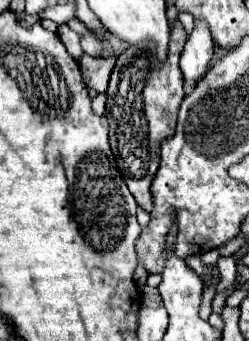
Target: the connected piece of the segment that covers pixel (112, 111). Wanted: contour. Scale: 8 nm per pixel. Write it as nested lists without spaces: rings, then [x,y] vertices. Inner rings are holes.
[[[176,21],[164,63],[156,59],[156,47],[152,47],[152,43],[138,43],[136,47],[128,45],[116,59],[106,91],[108,99],[104,115],[110,129],[110,147],[130,193],[146,211],[152,211],[150,183],[160,165],[160,143],[174,135],[178,107],[184,99],[184,77],[180,75],[178,59],[186,39],[188,35],[182,23]]]

